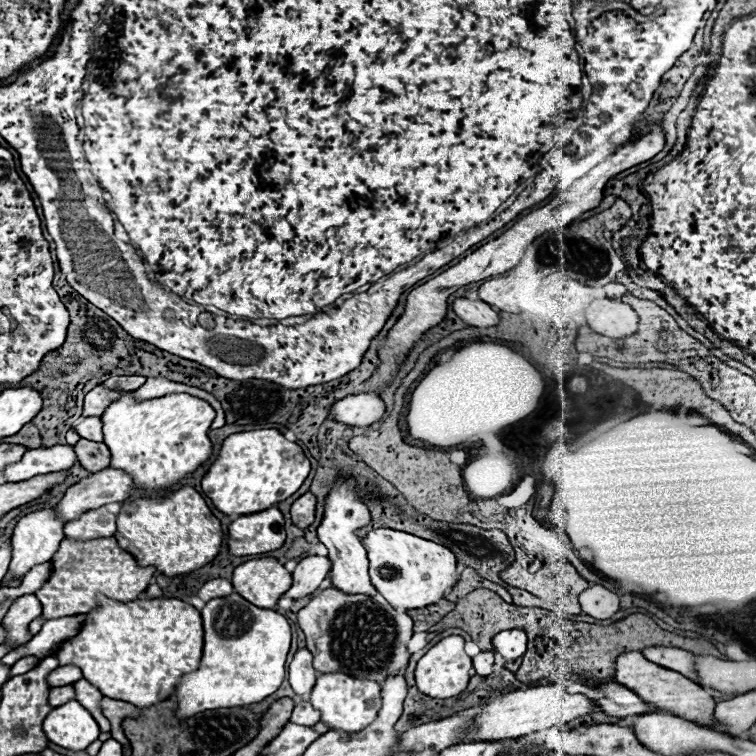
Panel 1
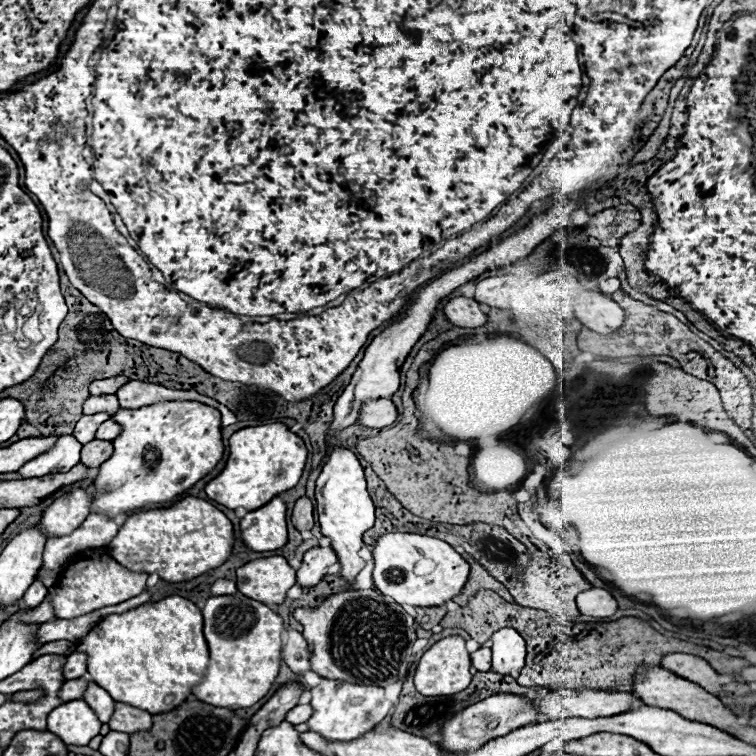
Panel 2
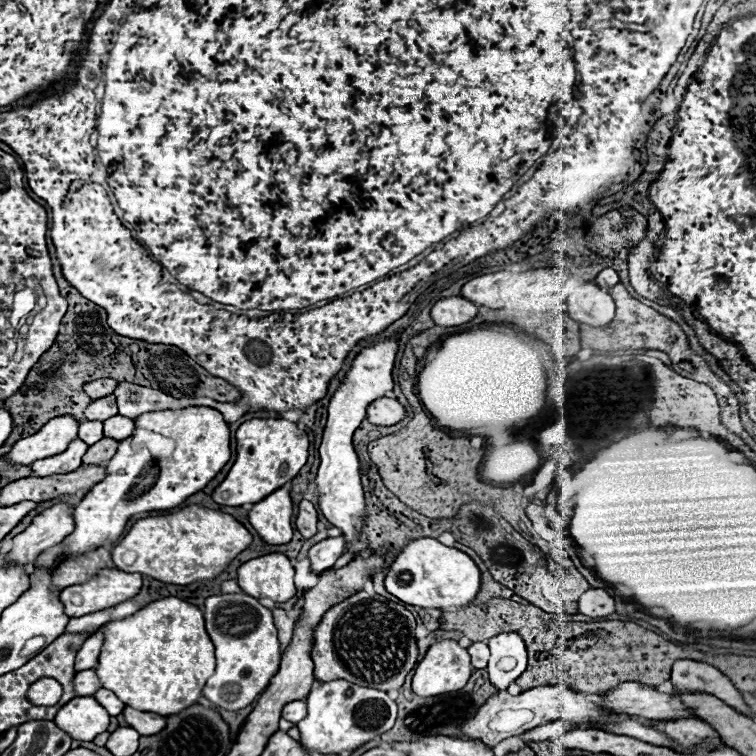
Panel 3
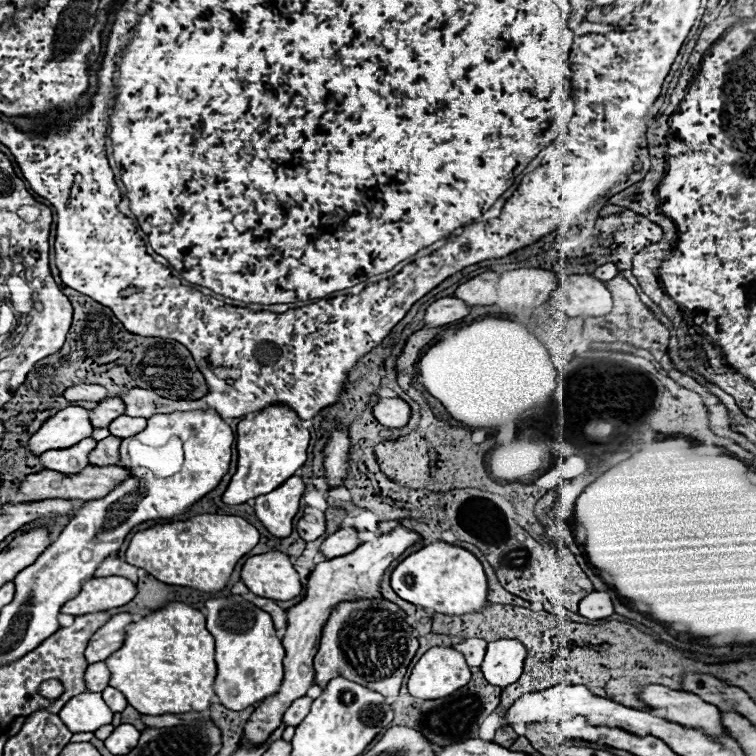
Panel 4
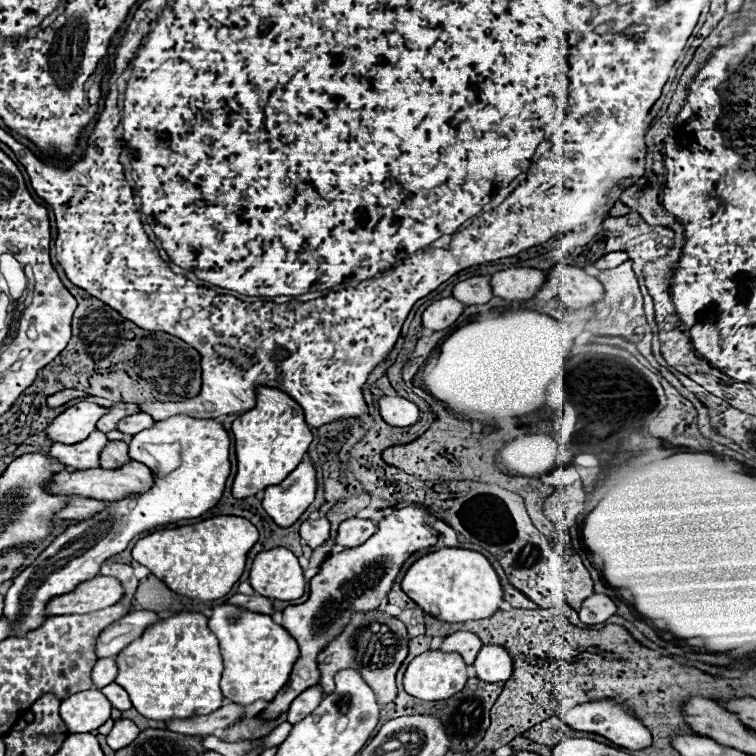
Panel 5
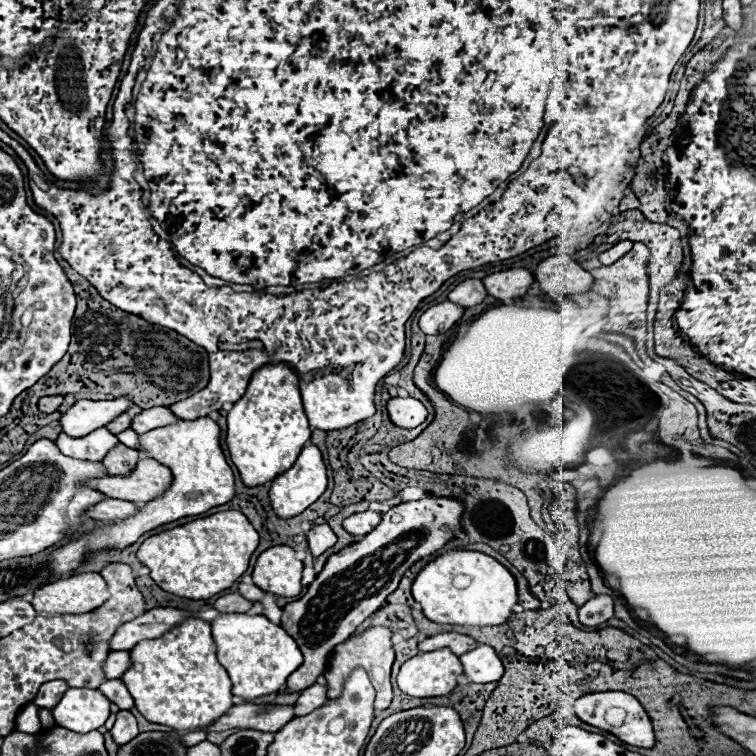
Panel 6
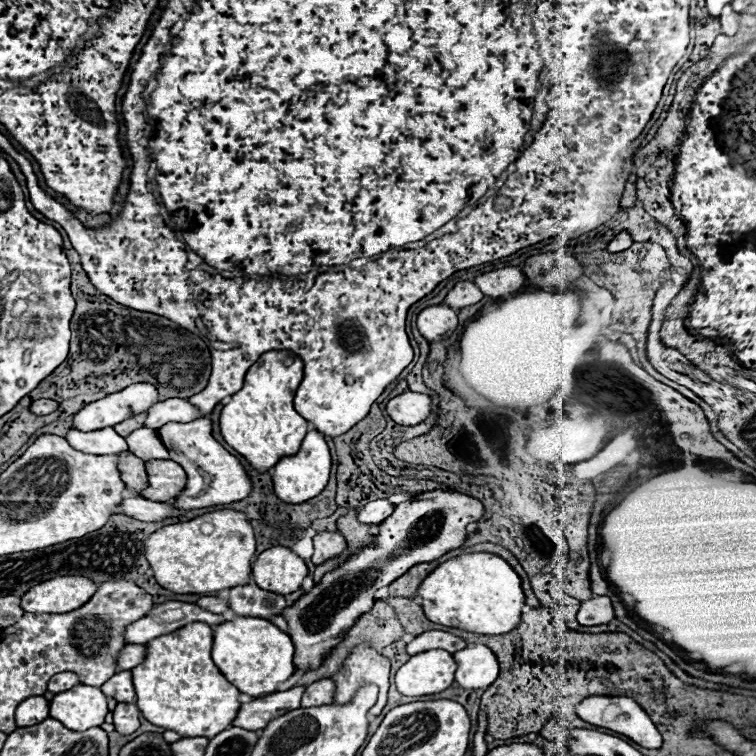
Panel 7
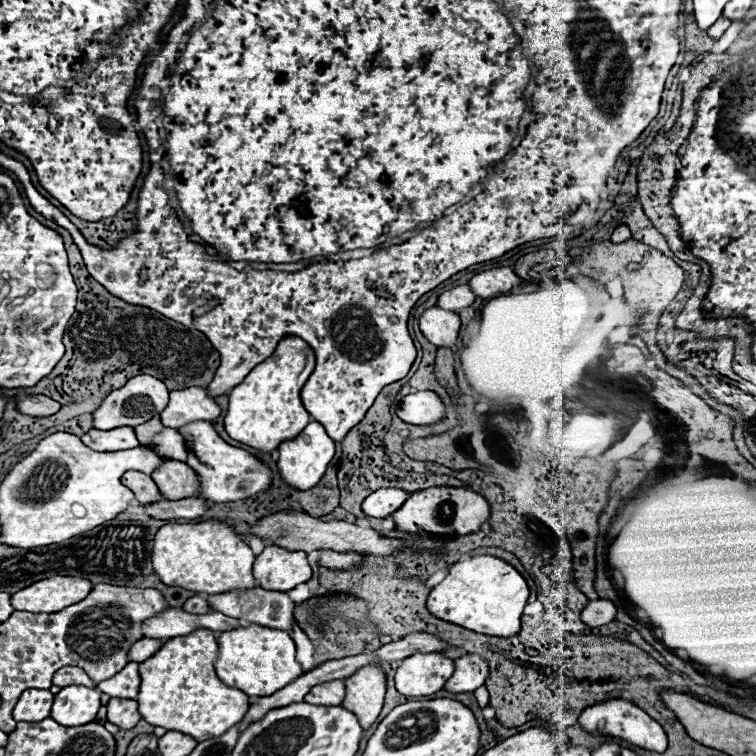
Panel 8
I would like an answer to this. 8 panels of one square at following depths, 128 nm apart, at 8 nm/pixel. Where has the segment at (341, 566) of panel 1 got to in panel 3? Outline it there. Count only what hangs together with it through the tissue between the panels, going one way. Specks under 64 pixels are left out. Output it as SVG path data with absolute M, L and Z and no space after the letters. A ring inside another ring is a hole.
M396 332L392 338L380 340L368 348L364 348L352 362L344 384L334 392L328 404L328 424L324 428L324 438L320 444L320 468L316 474L316 486L318 486L318 506L324 518L342 530L346 548L350 548L352 540L358 534L356 528L356 518L366 518L366 500L364 500L364 490L360 482L360 460L358 454L352 446L352 434L360 426L360 422L366 416L366 406L370 406L376 398L384 398L392 386L392 368L394 360L400 348L400 332Z

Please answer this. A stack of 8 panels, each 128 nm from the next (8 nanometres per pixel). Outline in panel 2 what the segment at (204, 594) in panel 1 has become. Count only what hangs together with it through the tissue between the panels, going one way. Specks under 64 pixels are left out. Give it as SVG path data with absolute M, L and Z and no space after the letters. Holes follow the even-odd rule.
M216 580L210 586L210 590L212 590L214 596L226 596L226 594L234 594L236 592L236 584L232 580Z

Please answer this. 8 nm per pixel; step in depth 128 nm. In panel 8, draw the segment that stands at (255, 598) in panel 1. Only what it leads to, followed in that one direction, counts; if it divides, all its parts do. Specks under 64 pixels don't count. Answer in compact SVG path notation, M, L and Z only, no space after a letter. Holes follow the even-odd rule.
M266 546L254 562L256 584L264 590L288 592L298 584L308 582L312 568L306 560L306 552L292 552L280 546Z

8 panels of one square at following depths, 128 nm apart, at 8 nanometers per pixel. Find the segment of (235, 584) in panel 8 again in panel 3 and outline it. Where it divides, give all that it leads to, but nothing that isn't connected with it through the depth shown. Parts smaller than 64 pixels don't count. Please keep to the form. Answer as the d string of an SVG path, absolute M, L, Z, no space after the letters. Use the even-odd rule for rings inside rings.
M190 504L176 514L148 516L134 522L110 554L112 562L124 572L148 574L168 584L192 584L216 578L250 542L250 532L230 514Z

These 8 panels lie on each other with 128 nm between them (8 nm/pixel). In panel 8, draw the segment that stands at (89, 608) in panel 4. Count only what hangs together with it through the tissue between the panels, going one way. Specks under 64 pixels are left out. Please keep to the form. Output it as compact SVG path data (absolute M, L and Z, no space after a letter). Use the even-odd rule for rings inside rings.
M52 576L12 594L12 606L20 612L52 614L88 596L92 582L76 576Z

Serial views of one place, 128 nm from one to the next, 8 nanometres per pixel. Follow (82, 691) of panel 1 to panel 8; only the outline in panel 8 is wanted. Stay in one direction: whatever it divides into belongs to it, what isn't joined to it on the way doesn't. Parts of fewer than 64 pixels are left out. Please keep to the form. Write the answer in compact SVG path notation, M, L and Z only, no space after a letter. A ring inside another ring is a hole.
M130 662L116 676L98 684L98 690L108 694L110 698L126 698L126 700L134 700L138 696L138 688L140 688L140 674L136 662Z

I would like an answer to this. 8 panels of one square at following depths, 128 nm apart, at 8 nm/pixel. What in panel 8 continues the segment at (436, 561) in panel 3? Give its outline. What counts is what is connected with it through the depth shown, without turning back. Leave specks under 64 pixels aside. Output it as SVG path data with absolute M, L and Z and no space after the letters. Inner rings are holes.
M482 554L448 568L448 576L428 596L428 612L478 634L510 638L520 632L520 616L528 594L528 584L516 568L496 556Z

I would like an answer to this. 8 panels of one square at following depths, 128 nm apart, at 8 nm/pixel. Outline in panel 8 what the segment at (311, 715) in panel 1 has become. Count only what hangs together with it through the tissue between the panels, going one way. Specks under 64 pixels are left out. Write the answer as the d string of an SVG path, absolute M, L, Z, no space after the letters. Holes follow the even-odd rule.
M332 680L332 682L322 682L314 686L306 698L310 704L322 704L322 706L338 706L344 700L344 682L342 680Z

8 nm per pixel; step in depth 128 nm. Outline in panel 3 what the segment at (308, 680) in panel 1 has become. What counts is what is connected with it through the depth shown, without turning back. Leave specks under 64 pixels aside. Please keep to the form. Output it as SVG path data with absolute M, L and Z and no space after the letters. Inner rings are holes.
M274 608L272 610L272 614L274 614L274 624L276 624L276 628L278 628L278 640L280 640L280 648L282 648L282 652L288 648L288 644L292 642L292 632L294 632L294 620L290 620L288 616L286 616L286 612L284 610L280 610L280 608Z

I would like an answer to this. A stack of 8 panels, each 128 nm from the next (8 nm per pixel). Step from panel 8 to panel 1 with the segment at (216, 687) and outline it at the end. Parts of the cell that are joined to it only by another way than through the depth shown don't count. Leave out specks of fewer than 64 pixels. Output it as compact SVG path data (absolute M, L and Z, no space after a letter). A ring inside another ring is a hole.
M98 596L98 606L88 612L80 632L62 642L54 656L60 666L78 666L82 676L104 696L124 700L134 706L152 706L168 700L180 676L198 668L202 658L202 618L194 606L176 598L138 598L132 602L116 602L112 598Z

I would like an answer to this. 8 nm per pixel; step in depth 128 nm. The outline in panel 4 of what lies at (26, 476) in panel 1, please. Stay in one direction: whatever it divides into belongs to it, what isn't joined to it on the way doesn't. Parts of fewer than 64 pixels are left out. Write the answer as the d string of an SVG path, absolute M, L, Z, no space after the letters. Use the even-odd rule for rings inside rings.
M84 438L78 444L64 448L64 450L48 450L40 454L40 462L46 470L54 470L60 474L78 474L88 466L88 454L92 452L92 446L96 446L96 440Z

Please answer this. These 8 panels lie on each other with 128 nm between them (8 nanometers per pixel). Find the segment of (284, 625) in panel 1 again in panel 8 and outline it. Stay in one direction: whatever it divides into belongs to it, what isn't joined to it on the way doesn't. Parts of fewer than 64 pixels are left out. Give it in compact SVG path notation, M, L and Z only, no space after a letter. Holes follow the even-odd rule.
M260 624L240 626L218 636L216 672L224 684L242 690L248 696L270 696L302 676L302 668L296 662L296 648L288 632Z

